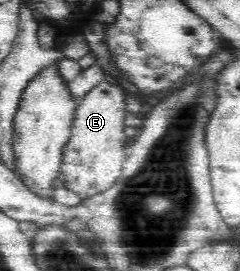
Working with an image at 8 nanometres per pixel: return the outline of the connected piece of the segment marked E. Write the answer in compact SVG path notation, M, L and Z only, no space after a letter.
M106 79L92 85L78 99L71 137L64 145L55 183L83 199L106 190L118 180L129 141L124 133L129 112L126 111L126 91Z

